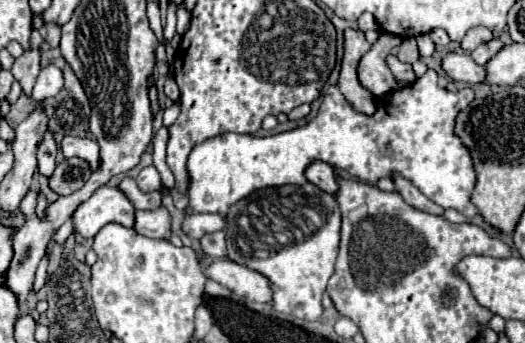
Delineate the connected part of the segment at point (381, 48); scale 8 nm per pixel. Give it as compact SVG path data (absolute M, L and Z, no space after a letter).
M384 32L374 42L374 46L362 56L362 60L358 64L358 80L374 96L384 96L384 94L398 88L398 82L394 80L394 76L386 64L386 56L400 42L402 42L400 36Z

